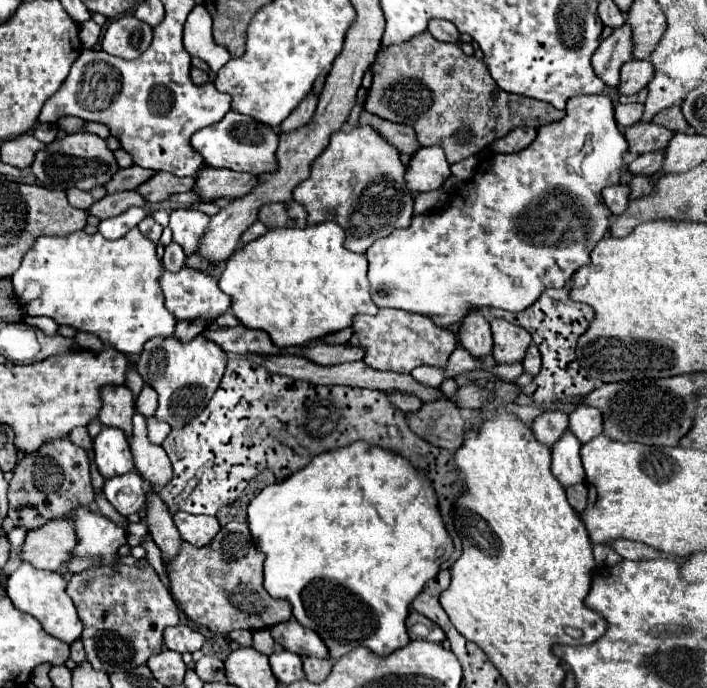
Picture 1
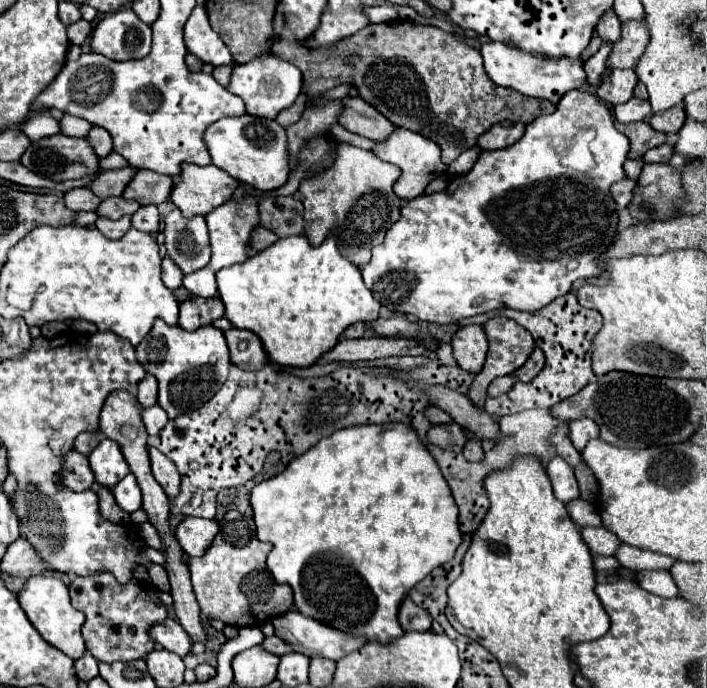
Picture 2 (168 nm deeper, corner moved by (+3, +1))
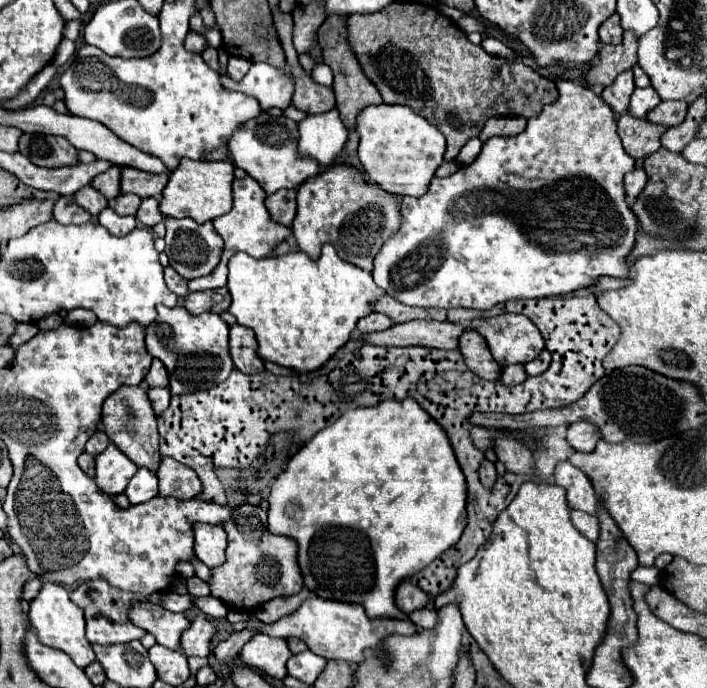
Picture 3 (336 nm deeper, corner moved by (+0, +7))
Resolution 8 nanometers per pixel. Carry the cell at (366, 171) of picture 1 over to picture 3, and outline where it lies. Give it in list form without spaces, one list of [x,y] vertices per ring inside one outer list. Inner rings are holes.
[[[334,164],[326,172],[306,180],[298,188],[298,214],[292,222],[298,248],[312,260],[320,256],[324,244],[338,246],[338,256],[366,272],[372,270],[374,256],[400,226],[398,200],[378,184],[368,184],[366,174],[348,164]]]

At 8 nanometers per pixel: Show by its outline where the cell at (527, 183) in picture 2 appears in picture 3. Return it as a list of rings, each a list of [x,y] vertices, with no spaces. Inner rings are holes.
[[[560,80],[558,84],[560,96],[556,102],[544,106],[542,114],[528,120],[528,126],[518,136],[494,136],[484,146],[480,156],[460,168],[458,172],[446,176],[446,178],[432,178],[430,190],[420,196],[402,196],[400,200],[400,214],[402,224],[400,230],[382,246],[380,254],[374,258],[374,282],[392,298],[400,300],[408,306],[422,306],[422,308],[476,308],[476,310],[490,310],[496,304],[518,300],[518,298],[544,298],[544,296],[558,296],[558,294],[570,294],[580,288],[590,288],[598,282],[600,276],[612,276],[612,278],[628,278],[628,254],[634,248],[636,234],[638,234],[638,218],[626,204],[626,190],[624,190],[624,174],[634,170],[634,158],[626,154],[622,148],[622,140],[616,132],[616,120],[610,106],[596,96],[590,88],[584,88],[580,84],[574,84],[572,80]]]

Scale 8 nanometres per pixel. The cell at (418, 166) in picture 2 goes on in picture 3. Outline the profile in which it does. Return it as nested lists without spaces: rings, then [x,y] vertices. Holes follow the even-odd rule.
[[[400,104],[366,106],[356,118],[356,132],[360,136],[358,158],[370,182],[382,186],[390,194],[422,196],[426,194],[436,168],[444,162],[446,140],[444,134],[412,108]]]

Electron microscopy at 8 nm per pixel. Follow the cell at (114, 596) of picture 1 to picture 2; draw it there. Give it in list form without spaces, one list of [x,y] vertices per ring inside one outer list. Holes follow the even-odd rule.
[[[109,572],[91,576],[77,576],[69,584],[73,608],[85,614],[83,640],[87,652],[99,662],[131,662],[145,658],[153,648],[155,640],[149,636],[151,626],[167,620],[167,606],[161,602],[159,592],[141,588],[135,580],[119,584]]]

